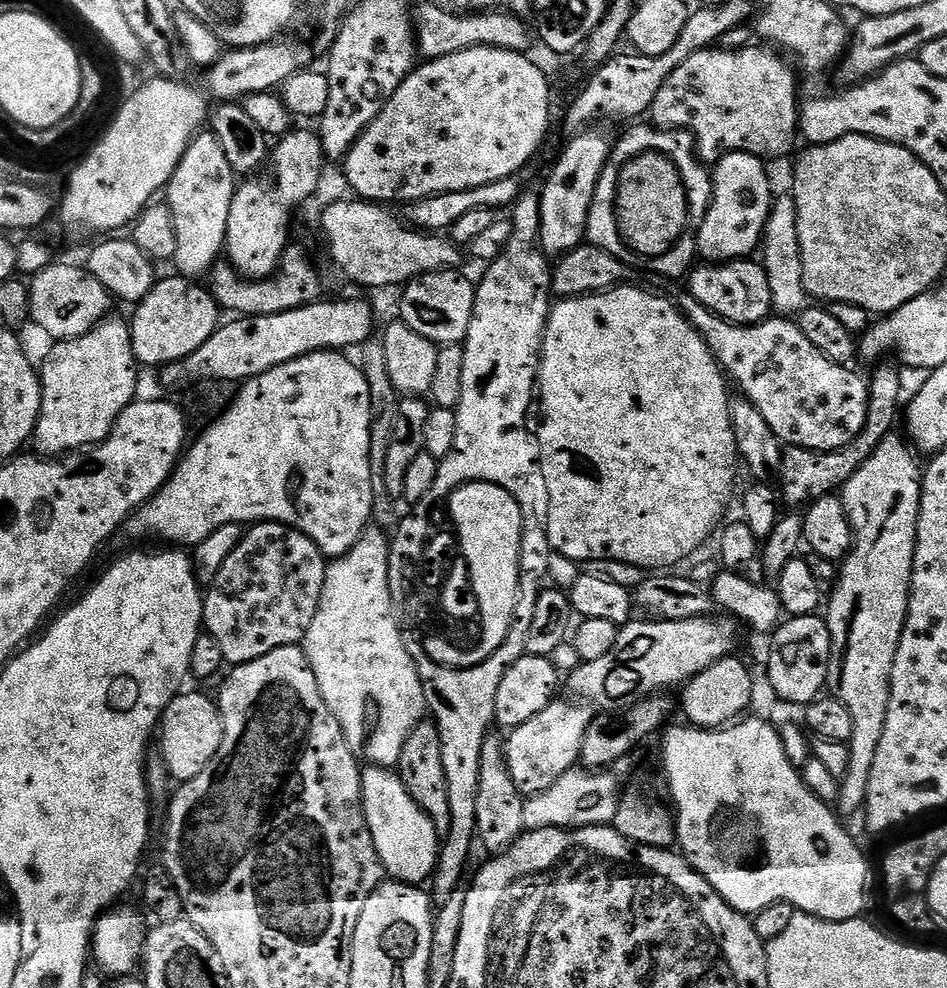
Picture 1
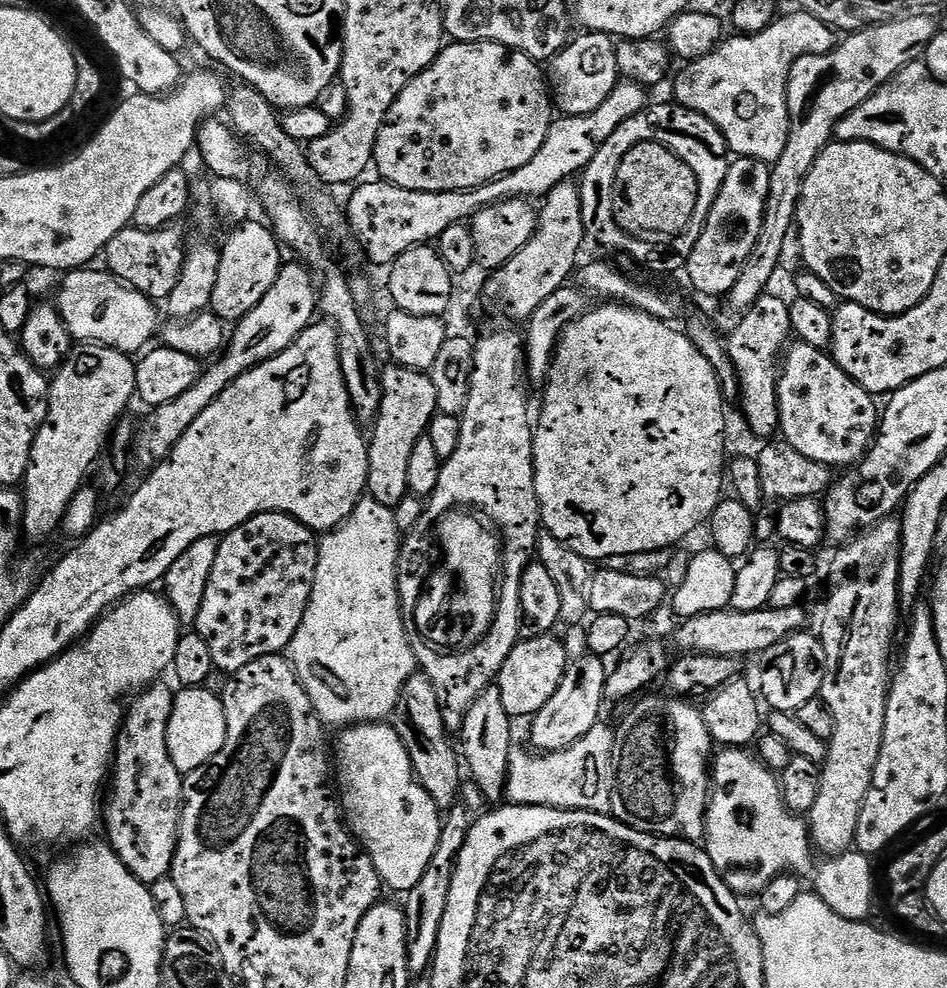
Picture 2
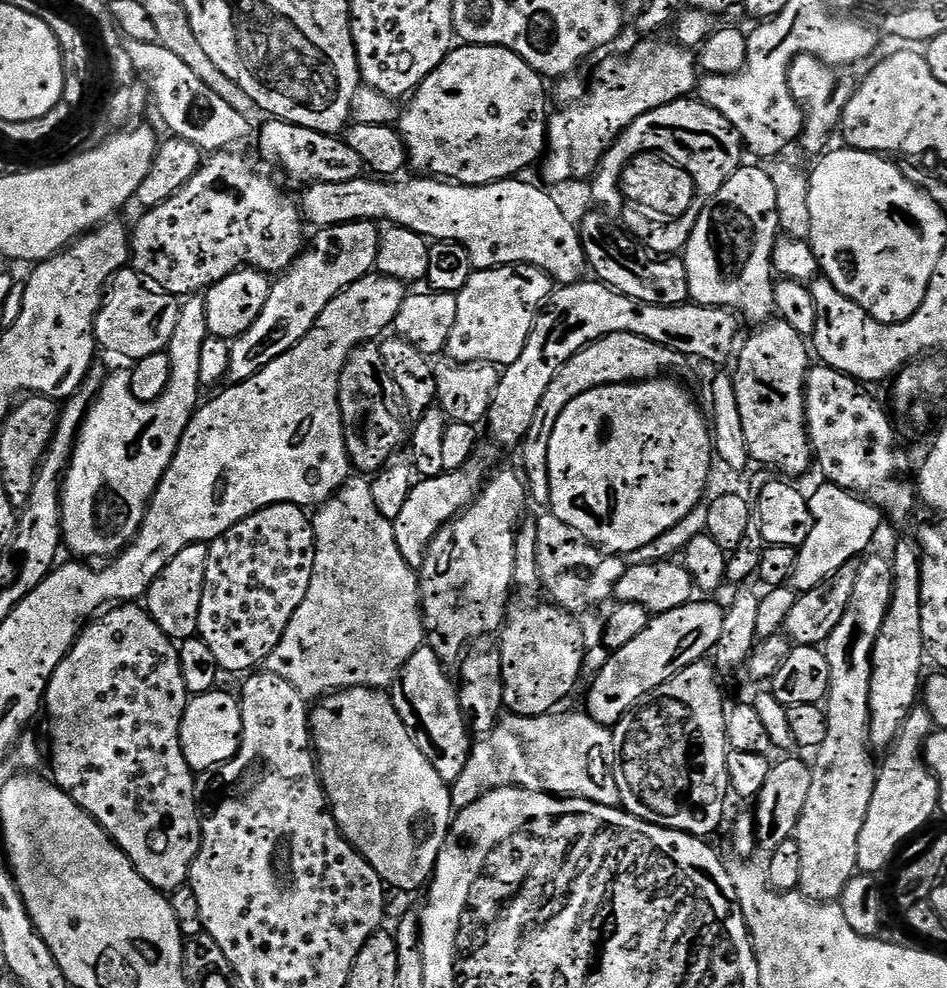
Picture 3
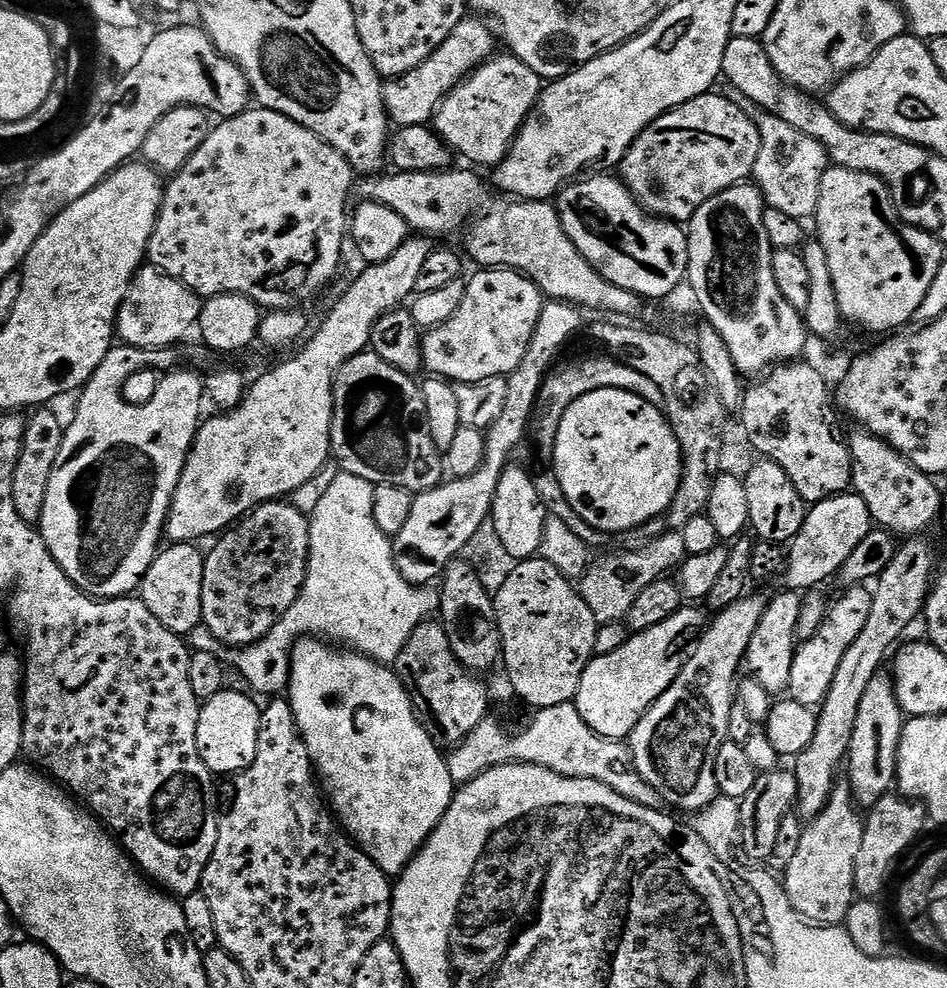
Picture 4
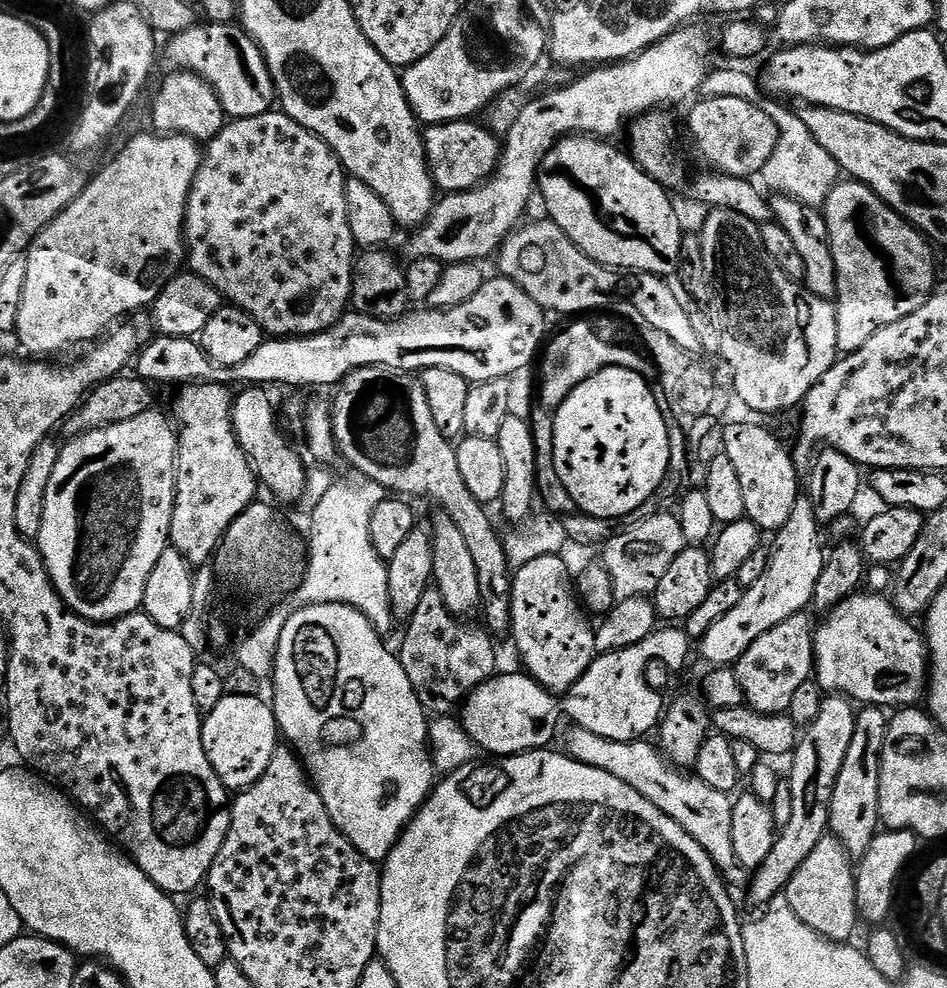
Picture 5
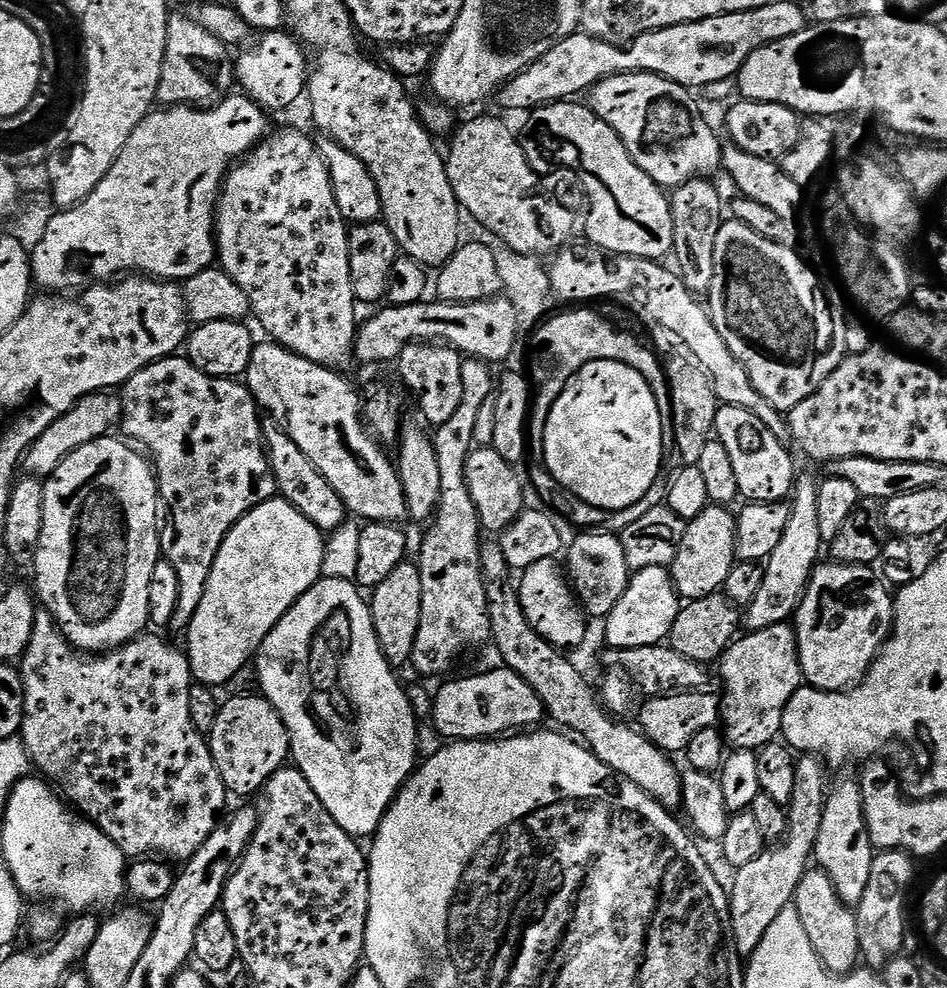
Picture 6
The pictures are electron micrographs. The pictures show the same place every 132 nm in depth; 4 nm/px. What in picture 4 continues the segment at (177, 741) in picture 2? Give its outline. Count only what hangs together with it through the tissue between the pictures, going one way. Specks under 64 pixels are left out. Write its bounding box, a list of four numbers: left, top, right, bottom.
[196,690,262,778]

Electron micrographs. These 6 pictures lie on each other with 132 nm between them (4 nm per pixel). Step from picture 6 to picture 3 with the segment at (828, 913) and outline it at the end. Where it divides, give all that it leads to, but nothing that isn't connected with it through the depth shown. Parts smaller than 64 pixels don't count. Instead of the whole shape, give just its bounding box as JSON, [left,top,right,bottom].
[794,554,892,902]

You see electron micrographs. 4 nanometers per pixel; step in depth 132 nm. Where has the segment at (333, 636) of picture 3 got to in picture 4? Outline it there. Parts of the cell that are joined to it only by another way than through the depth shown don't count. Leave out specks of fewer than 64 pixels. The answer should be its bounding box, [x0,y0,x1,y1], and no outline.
[233,471,440,698]

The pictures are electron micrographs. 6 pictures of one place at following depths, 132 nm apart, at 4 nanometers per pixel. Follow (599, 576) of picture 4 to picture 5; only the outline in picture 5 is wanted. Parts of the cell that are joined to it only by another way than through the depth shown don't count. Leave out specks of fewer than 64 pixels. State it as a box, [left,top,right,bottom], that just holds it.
[602,514,687,601]

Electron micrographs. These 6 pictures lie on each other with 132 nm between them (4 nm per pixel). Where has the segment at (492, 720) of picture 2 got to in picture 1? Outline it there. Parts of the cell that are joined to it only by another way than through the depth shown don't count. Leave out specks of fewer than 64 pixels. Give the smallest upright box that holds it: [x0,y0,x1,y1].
[476,738,525,854]

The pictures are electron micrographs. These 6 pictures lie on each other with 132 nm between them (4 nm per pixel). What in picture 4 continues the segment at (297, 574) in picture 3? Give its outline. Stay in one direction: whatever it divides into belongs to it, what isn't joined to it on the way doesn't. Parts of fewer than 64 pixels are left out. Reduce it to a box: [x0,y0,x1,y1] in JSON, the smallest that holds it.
[202,499,310,648]

